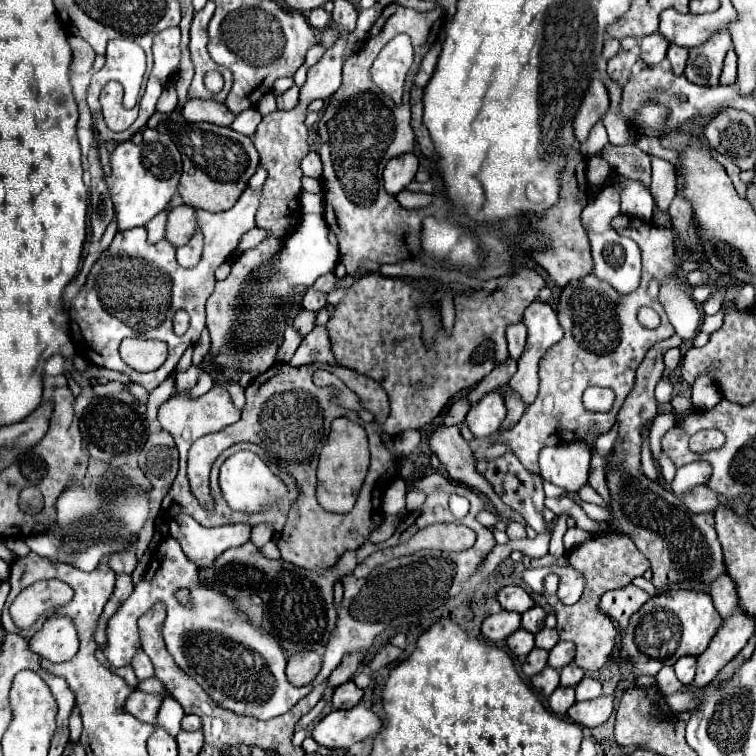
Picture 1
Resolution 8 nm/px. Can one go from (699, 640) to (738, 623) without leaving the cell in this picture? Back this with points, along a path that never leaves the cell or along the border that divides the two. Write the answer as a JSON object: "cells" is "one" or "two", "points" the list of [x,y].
{"cells":"two","points":[[690,687],[697,671],[697,657],[707,649],[715,634],[717,634],[718,629],[724,626],[724,619]]}

